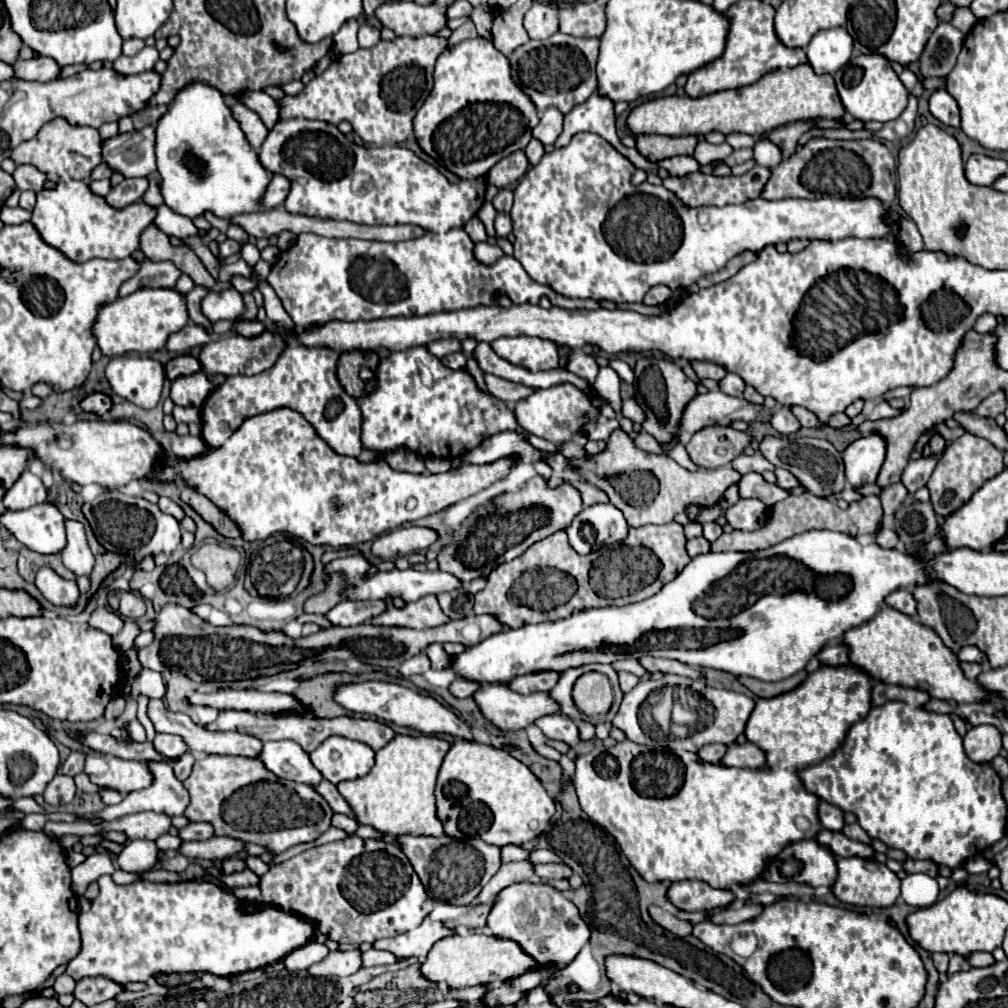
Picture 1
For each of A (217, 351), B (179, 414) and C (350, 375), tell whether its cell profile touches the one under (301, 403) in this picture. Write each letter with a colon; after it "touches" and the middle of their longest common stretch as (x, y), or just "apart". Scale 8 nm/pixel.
A: touches (263, 369)
B: touches (200, 415)
C: touches (340, 382)

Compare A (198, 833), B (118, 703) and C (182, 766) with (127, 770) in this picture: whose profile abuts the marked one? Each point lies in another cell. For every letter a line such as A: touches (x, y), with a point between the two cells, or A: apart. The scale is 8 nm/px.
A: apart
B: apart
C: apart

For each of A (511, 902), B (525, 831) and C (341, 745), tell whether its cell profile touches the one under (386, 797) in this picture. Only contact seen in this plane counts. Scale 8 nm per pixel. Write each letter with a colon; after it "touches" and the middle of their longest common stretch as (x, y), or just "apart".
A: apart
B: touches (434, 791)
C: touches (360, 776)

